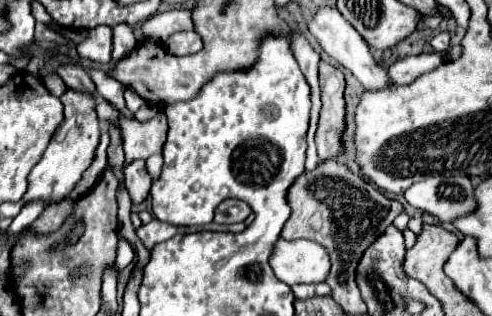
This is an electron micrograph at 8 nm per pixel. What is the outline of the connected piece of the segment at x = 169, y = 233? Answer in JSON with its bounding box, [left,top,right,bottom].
[136,218,194,250]

